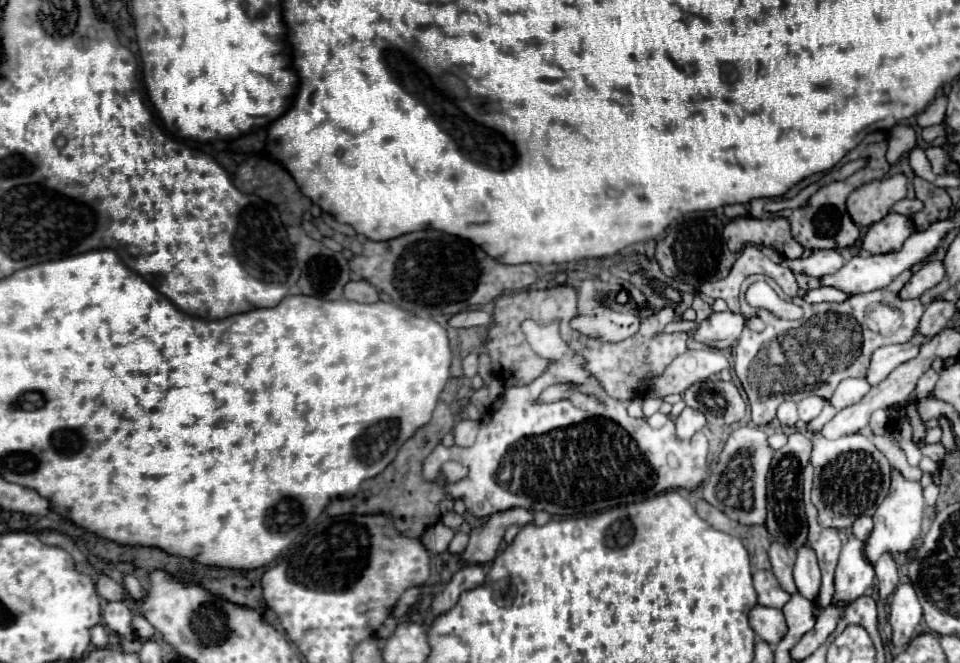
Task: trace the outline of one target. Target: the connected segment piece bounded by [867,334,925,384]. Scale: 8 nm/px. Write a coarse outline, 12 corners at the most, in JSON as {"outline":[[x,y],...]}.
{"outline":[[925,336],[883,346],[871,358],[867,382],[879,384],[915,358]]}

